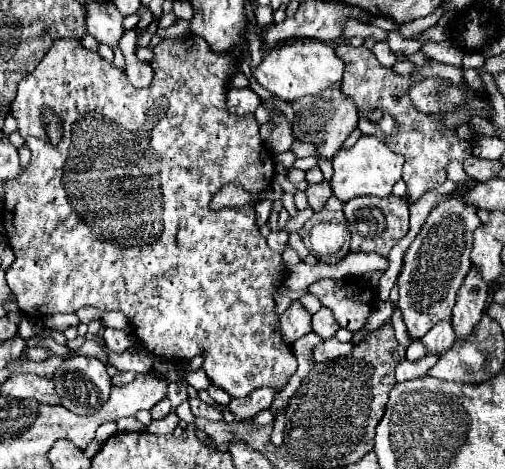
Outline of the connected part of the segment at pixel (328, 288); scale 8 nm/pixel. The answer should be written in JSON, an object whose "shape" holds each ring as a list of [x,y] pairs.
{"shape":[[[321,279],[309,287],[309,293],[317,295],[319,301],[333,311],[341,327],[359,331],[373,313],[369,287],[365,279]]]}

